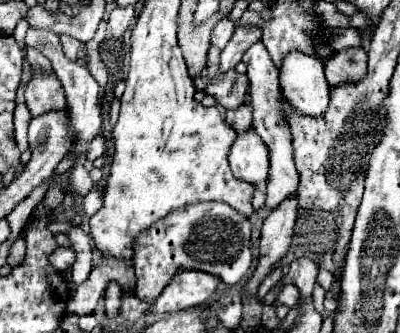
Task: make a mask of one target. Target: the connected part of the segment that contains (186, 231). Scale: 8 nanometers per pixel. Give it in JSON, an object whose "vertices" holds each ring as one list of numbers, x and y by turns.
{"vertices":[[210,200,188,204,146,228,134,240,132,248,136,270,134,296,144,302,154,302,178,270,200,270,226,284,236,284,248,272,252,262,250,222,226,202]]}

